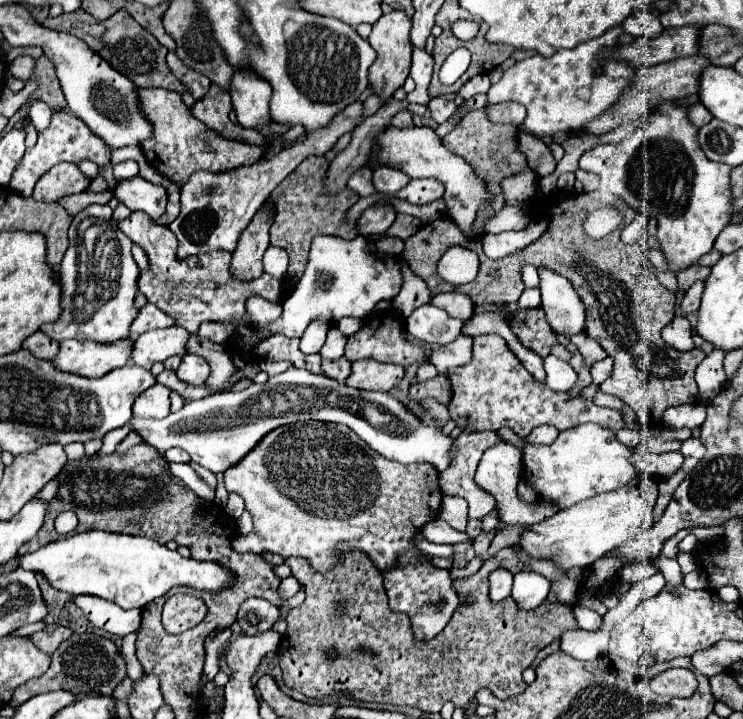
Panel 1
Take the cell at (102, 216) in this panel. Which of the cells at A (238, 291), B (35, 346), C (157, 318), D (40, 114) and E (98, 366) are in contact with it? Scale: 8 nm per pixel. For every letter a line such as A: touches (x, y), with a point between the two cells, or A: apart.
A: touches (124, 233)
B: touches (48, 336)
C: touches (132, 323)
D: apart
E: touches (94, 340)

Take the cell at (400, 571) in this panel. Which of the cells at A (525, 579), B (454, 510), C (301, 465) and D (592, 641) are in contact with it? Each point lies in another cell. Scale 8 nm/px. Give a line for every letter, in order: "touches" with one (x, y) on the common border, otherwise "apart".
A: apart
B: apart
C: touches (398, 558)
D: apart

